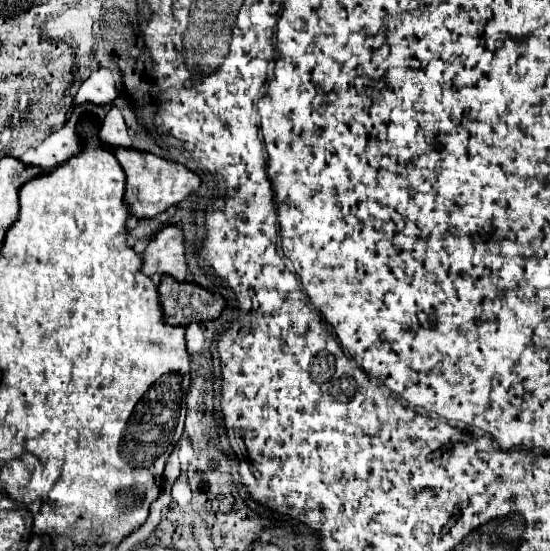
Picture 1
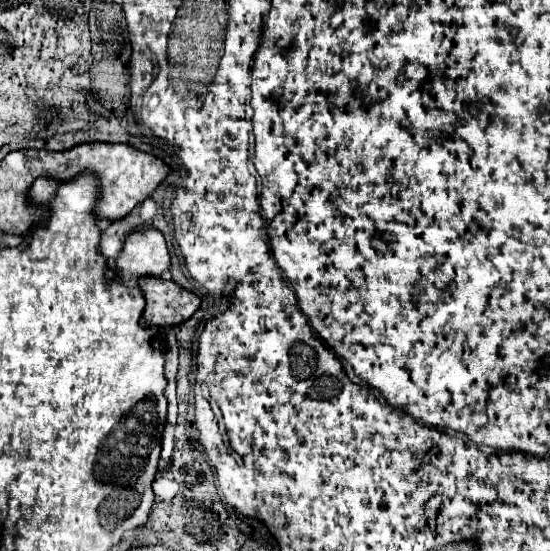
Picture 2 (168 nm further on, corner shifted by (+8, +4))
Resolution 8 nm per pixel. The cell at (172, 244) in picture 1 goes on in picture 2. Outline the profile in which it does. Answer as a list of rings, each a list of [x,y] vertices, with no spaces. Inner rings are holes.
[[[156,228],[132,232],[116,258],[116,272],[122,280],[140,278],[146,274],[162,276],[166,270],[170,270],[170,254],[164,234]]]

